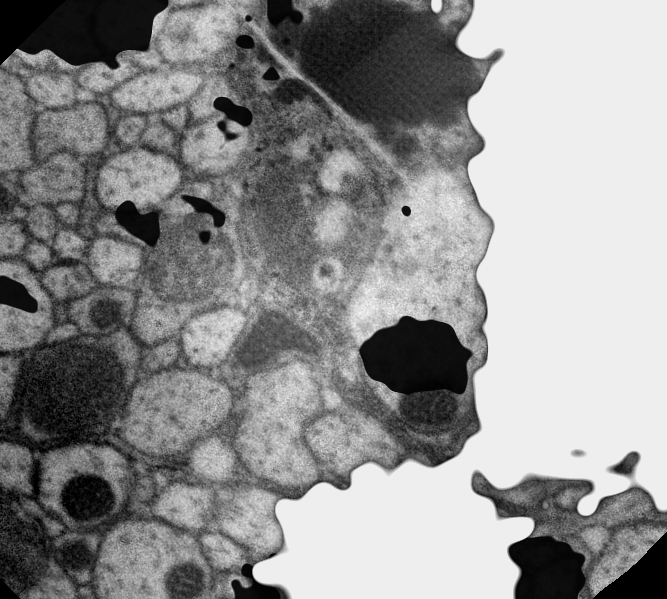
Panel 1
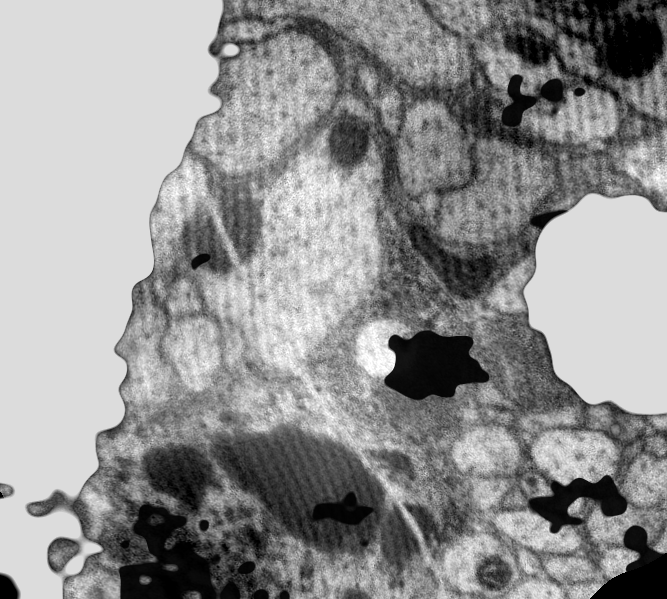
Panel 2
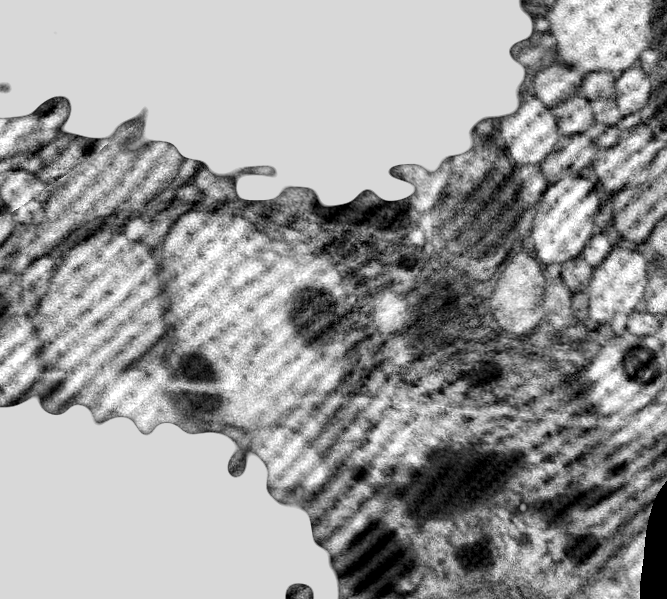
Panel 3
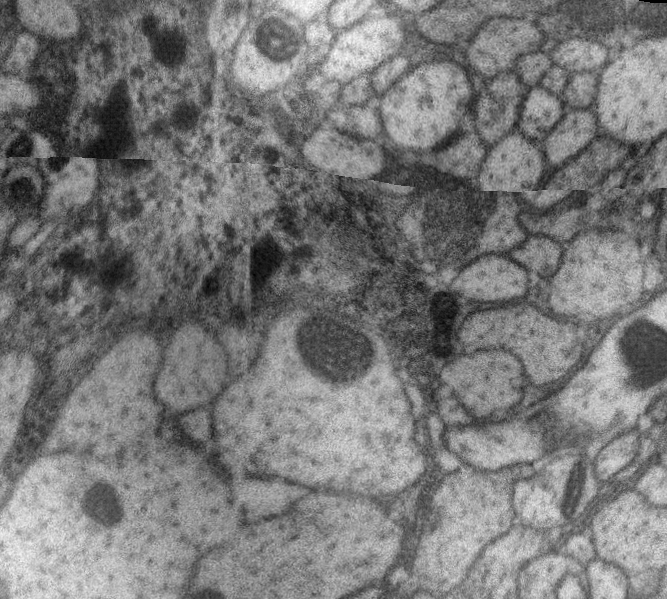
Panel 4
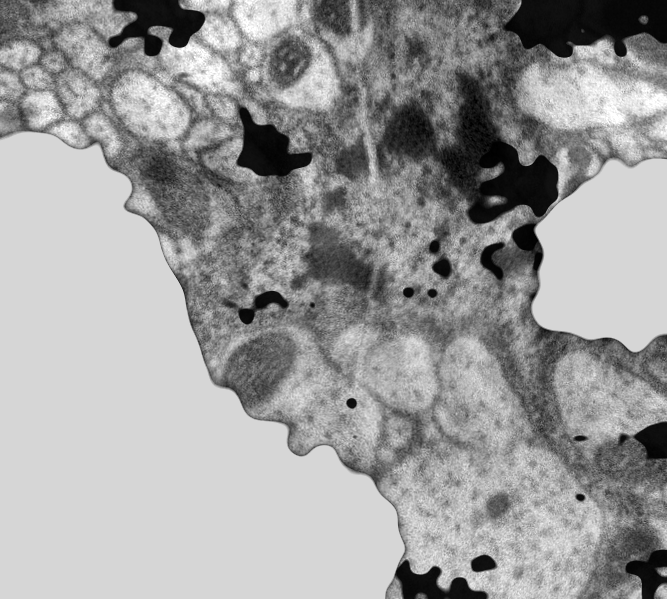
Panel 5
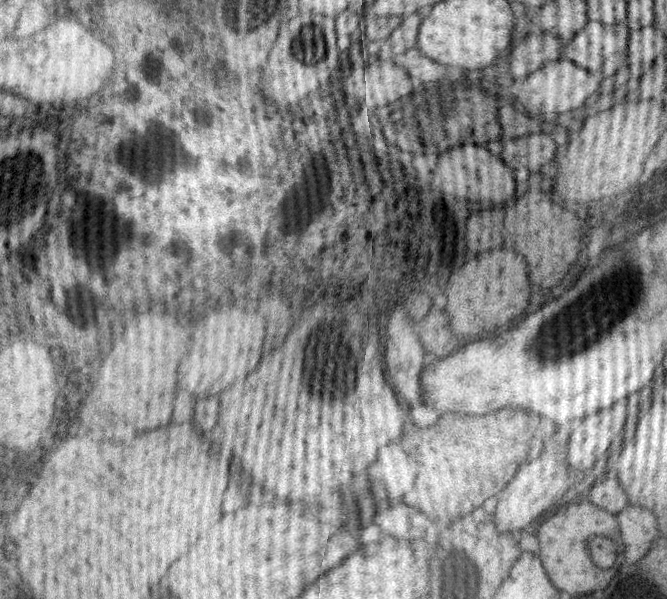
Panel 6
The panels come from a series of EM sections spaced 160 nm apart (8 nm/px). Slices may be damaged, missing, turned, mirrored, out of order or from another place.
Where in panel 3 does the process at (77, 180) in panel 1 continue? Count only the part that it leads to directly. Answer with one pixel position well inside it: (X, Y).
(623, 157)

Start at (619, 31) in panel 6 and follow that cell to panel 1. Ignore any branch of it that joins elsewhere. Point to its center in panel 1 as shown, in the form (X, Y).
(68, 247)

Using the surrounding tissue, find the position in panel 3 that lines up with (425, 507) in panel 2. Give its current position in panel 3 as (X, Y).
(547, 394)

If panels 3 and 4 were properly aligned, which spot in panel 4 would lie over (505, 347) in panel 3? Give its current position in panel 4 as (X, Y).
(278, 145)

